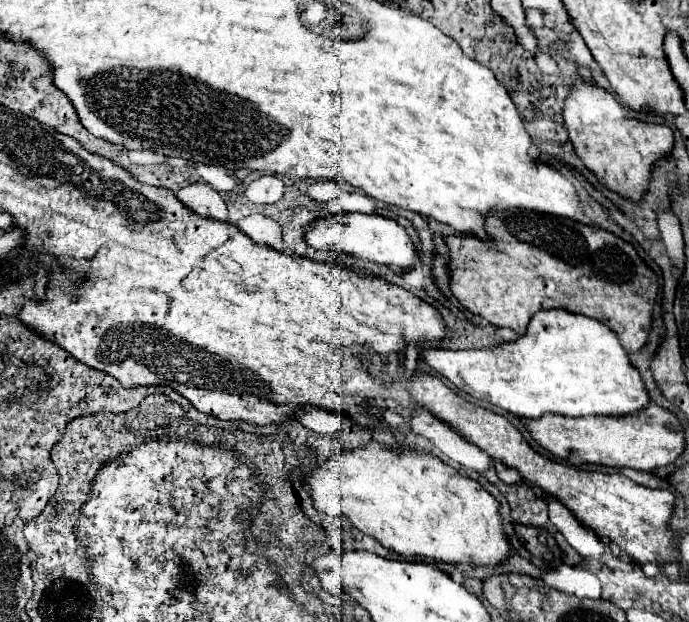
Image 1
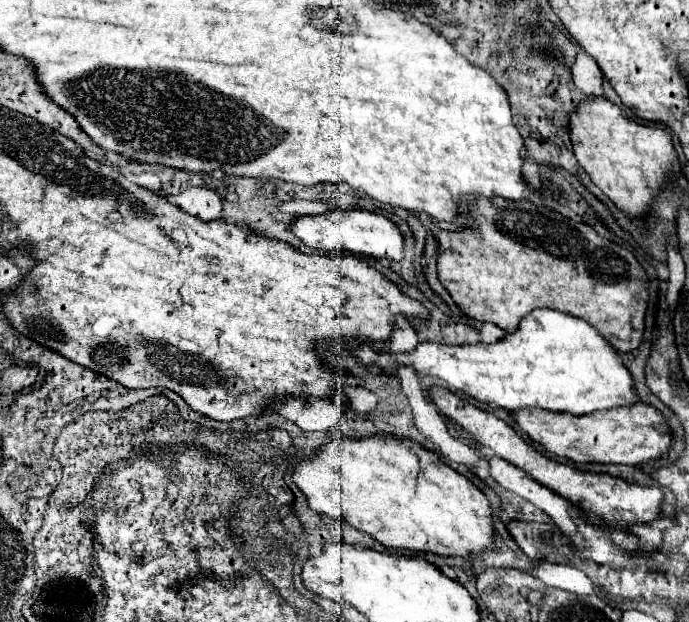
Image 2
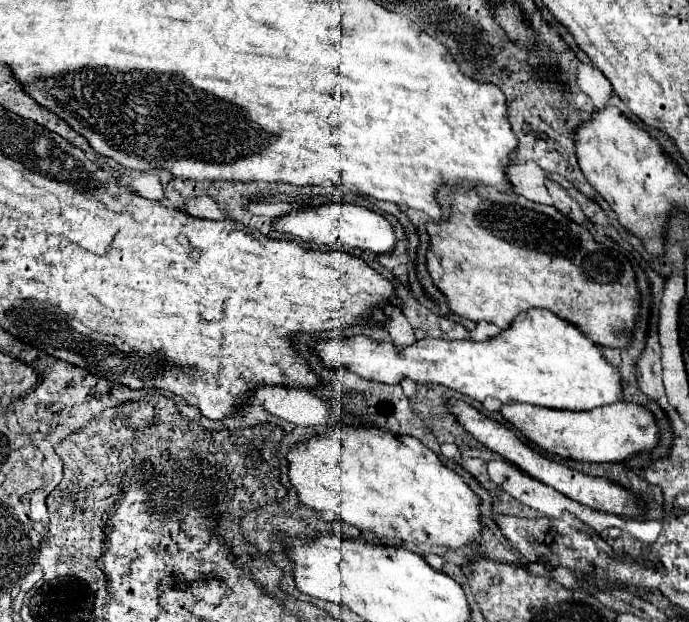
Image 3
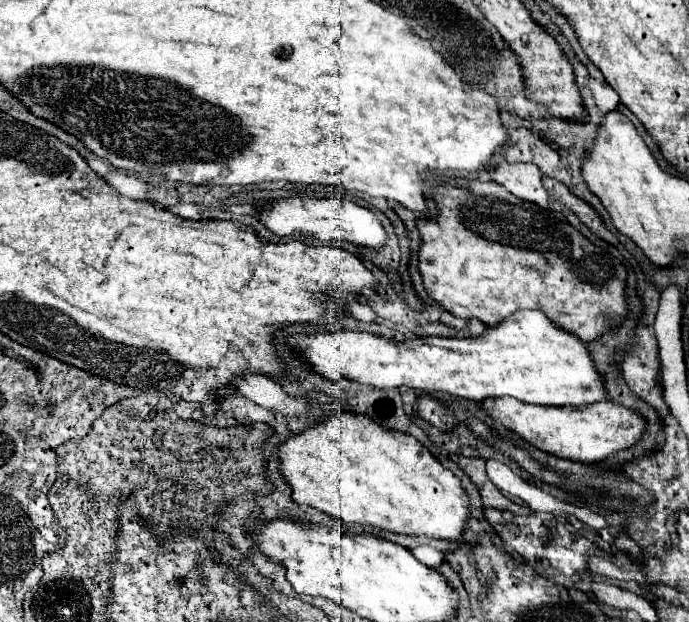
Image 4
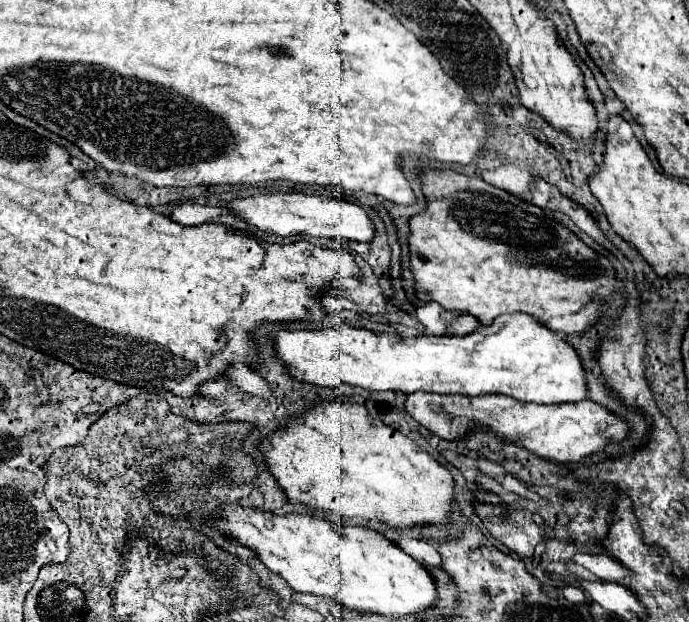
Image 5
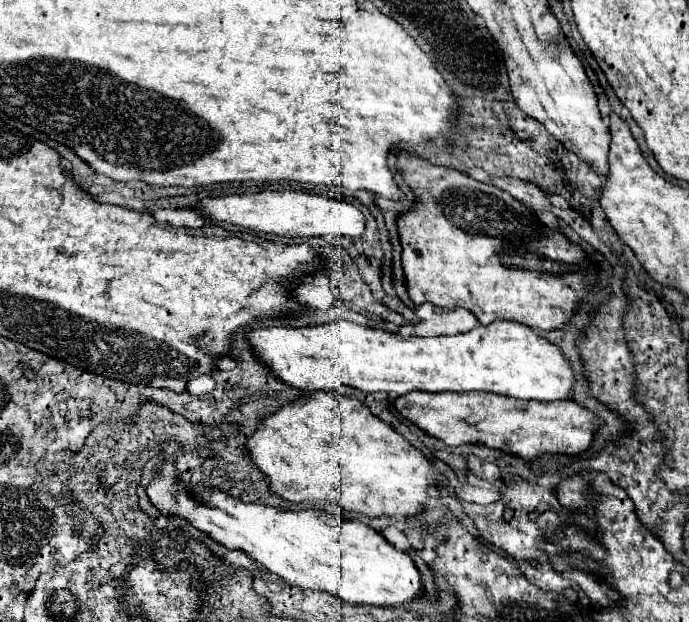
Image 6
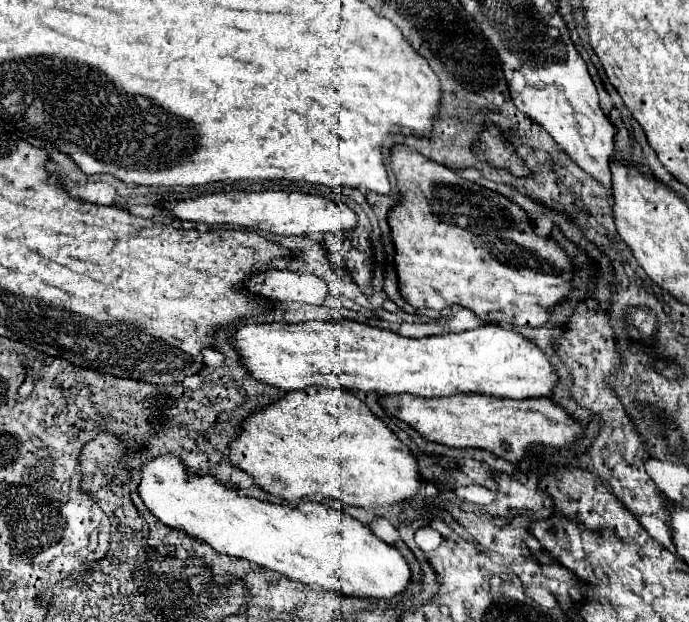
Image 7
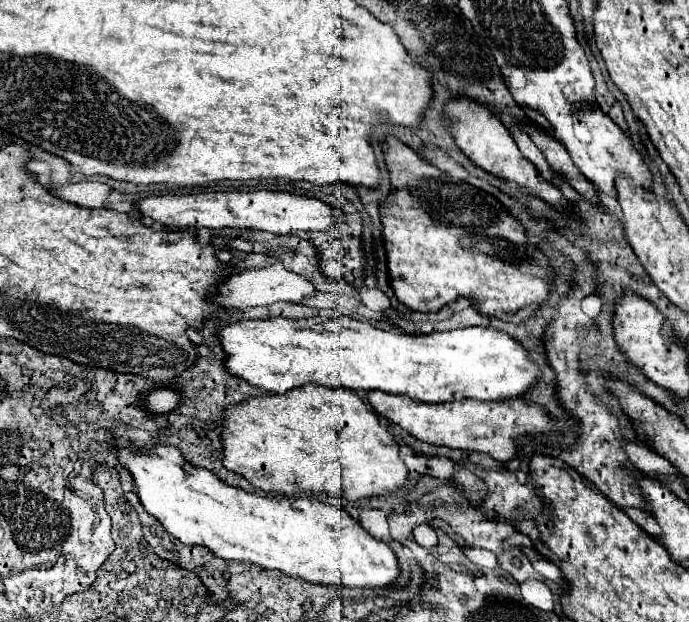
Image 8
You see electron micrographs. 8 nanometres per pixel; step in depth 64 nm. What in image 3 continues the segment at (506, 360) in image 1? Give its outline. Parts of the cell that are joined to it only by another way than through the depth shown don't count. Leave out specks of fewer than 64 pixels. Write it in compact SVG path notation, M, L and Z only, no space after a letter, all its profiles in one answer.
M532 308L514 318L510 328L502 330L498 336L484 342L474 340L440 340L424 338L416 340L410 346L396 346L392 342L376 342L368 336L352 338L328 338L314 344L314 352L326 368L340 372L354 372L364 380L382 382L382 384L400 384L404 378L410 378L416 384L440 384L460 394L466 394L478 402L486 398L496 398L500 402L526 402L544 408L556 410L592 410L622 400L620 374L614 366L606 362L602 350L596 342L588 340L578 328L566 320L554 316L550 310Z

